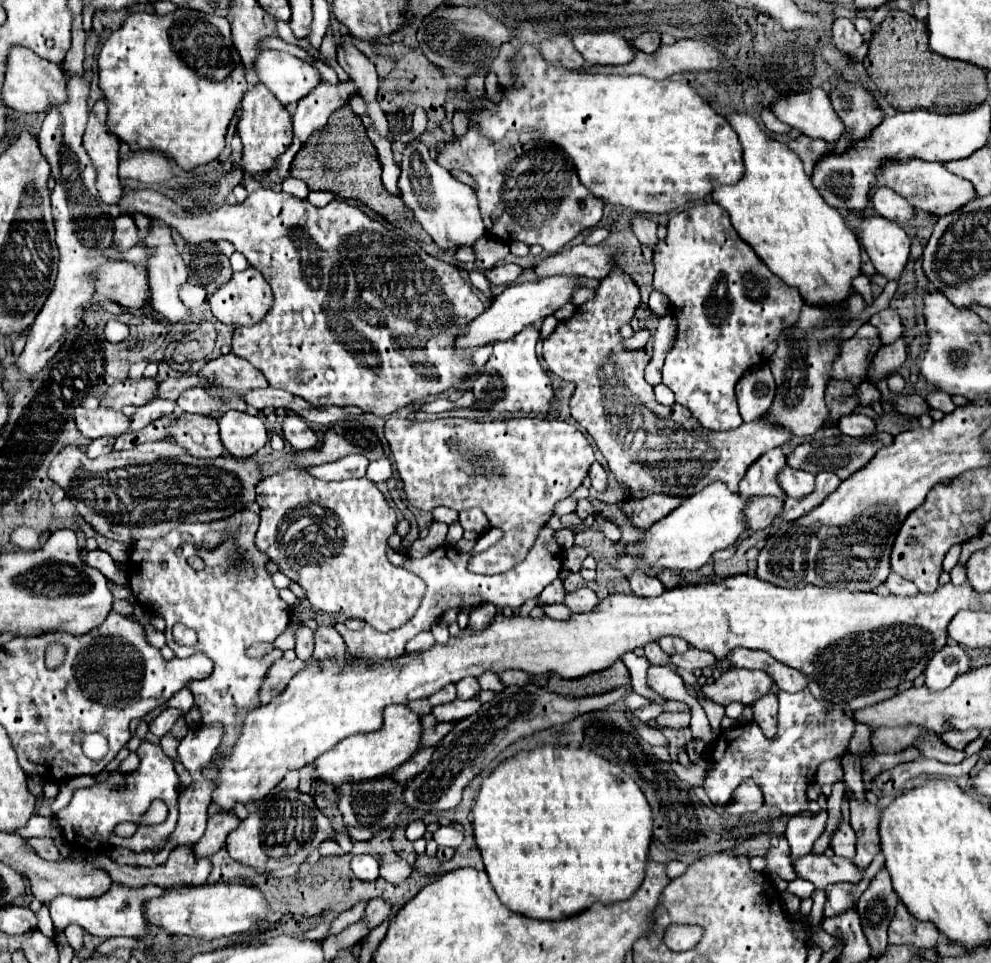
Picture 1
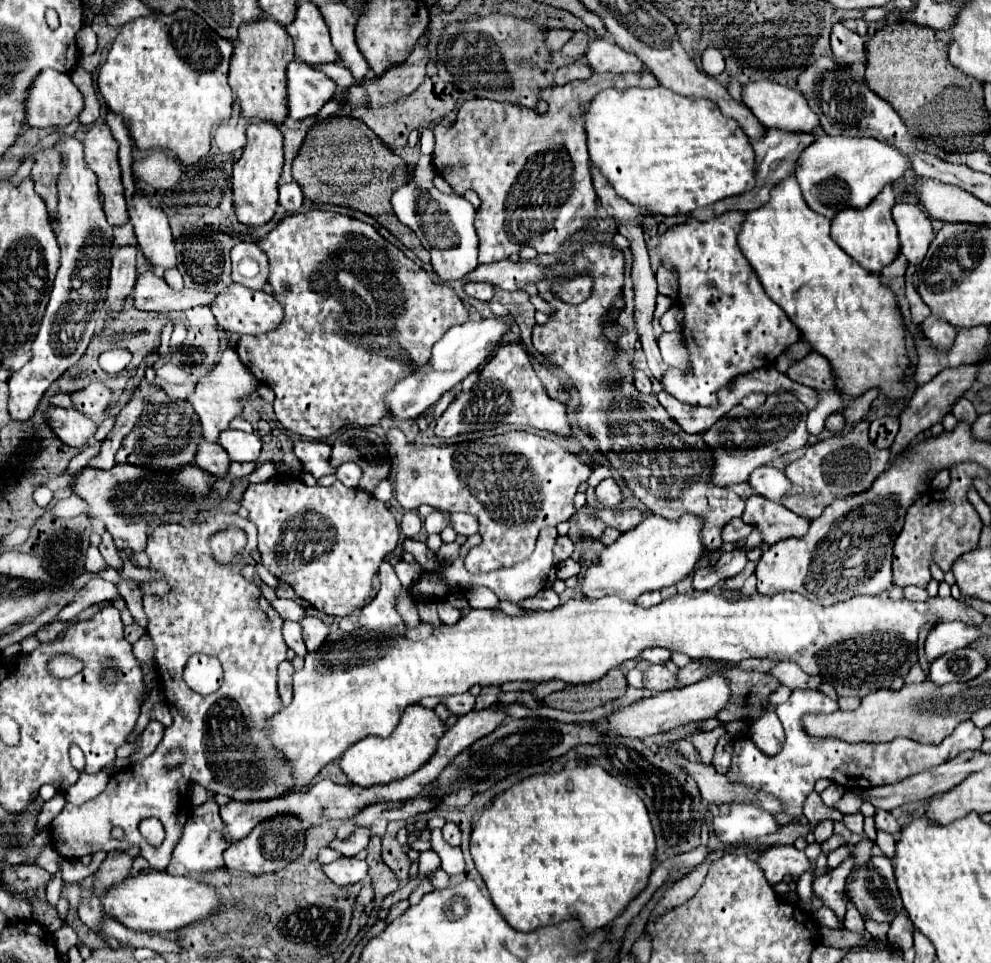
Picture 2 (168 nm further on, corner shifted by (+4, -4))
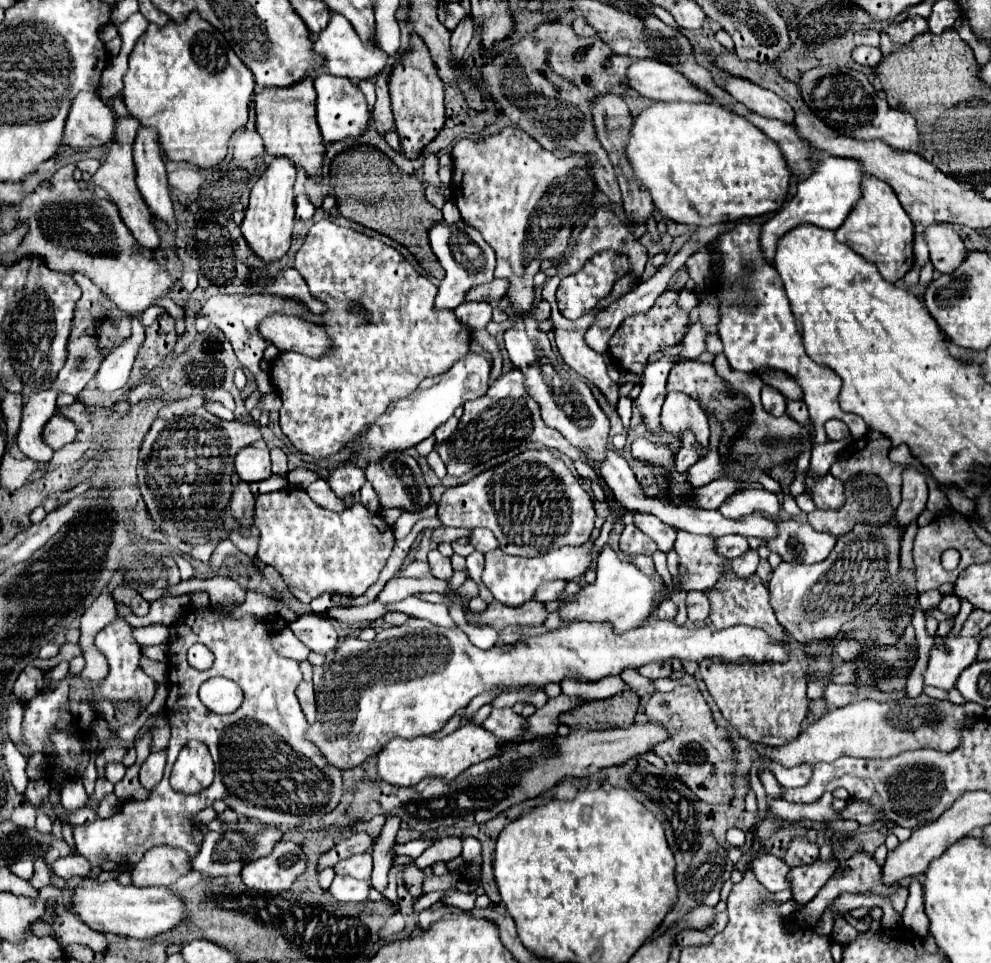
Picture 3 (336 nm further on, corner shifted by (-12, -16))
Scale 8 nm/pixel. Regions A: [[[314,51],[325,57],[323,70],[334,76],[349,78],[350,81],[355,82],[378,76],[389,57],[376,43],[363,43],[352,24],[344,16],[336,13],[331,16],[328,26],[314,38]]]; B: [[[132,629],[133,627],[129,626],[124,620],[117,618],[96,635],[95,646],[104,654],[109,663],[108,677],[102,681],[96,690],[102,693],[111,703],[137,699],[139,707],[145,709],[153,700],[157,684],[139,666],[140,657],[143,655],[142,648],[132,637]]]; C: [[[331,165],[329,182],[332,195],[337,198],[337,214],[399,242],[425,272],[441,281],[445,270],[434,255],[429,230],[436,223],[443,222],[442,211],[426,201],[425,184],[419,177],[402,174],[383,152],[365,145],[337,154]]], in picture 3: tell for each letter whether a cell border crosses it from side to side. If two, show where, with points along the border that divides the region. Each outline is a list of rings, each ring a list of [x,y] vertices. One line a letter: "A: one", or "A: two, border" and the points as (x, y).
A: one
B: one
C: one

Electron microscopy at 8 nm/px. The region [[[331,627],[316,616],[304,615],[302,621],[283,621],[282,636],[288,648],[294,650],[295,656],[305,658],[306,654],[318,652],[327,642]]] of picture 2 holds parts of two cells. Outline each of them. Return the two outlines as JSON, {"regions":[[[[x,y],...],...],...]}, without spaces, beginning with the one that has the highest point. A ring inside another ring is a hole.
{"regions":[[[[304,615],[299,623],[302,626],[302,634],[307,652],[314,653],[320,650],[320,647],[327,642],[331,627],[316,616]]],[[[283,621],[281,633],[288,648],[291,648],[291,650],[294,650],[294,653],[296,653],[295,656],[305,658],[309,652],[307,652],[306,645],[304,644],[302,626],[299,622]]]]}

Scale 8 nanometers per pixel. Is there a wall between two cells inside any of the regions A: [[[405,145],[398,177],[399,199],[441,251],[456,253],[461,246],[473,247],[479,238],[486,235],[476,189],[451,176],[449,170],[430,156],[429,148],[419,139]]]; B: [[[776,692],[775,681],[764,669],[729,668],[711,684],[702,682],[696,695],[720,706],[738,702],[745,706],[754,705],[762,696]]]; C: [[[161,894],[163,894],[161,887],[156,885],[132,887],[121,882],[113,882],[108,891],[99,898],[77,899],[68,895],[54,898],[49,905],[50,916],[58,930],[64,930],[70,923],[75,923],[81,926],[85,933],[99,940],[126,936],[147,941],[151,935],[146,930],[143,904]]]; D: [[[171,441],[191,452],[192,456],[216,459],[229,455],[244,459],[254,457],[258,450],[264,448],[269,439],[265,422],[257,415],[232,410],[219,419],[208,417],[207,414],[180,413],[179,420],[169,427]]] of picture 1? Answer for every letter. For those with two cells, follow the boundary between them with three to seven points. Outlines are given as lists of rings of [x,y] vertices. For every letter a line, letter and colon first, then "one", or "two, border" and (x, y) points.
A: one
B: one
C: one
D: two, border (217, 419), (218, 432), (227, 454)

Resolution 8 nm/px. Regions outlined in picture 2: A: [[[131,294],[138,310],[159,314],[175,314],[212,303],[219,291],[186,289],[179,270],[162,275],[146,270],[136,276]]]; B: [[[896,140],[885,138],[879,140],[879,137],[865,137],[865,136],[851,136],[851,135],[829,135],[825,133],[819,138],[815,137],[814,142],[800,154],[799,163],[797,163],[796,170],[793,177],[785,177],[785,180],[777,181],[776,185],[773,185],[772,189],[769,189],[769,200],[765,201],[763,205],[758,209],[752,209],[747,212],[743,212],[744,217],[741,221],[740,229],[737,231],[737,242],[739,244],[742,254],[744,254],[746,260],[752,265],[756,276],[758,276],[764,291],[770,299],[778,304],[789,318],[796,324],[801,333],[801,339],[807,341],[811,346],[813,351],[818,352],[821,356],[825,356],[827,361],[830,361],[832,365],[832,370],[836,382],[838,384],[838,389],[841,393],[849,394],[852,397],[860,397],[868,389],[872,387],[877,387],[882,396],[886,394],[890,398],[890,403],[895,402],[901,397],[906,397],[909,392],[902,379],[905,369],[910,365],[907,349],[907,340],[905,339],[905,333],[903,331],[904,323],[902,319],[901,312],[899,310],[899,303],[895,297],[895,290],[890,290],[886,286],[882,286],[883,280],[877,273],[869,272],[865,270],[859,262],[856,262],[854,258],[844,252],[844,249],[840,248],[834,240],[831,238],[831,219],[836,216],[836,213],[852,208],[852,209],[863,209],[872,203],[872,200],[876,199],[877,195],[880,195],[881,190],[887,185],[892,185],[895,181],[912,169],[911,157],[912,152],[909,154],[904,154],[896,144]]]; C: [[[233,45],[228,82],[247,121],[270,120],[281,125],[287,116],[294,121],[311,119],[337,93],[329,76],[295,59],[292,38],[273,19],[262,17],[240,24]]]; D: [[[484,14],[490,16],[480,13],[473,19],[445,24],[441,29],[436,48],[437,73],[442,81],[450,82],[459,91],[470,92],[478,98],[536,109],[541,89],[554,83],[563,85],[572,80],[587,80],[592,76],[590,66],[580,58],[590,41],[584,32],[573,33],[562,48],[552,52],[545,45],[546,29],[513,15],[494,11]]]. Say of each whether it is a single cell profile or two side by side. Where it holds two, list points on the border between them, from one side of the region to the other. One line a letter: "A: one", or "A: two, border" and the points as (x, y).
A: two, border (162, 275), (174, 289), (184, 288)
B: two, border (794, 176), (803, 199), (816, 211), (830, 219)
C: two, border (294, 59), (284, 69), (284, 98), (287, 115)
D: two, border (579, 58), (561, 66), (554, 73), (553, 80), (555, 82)

